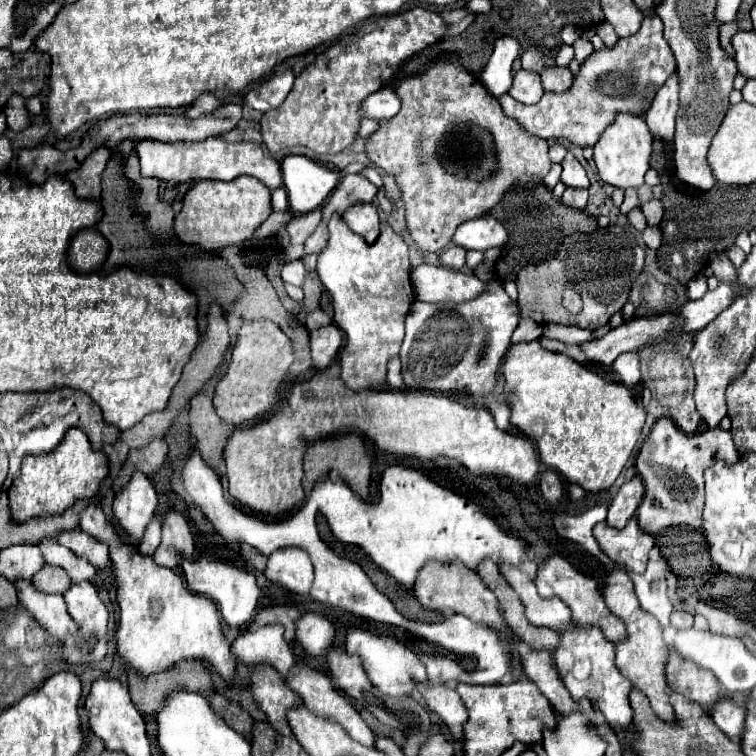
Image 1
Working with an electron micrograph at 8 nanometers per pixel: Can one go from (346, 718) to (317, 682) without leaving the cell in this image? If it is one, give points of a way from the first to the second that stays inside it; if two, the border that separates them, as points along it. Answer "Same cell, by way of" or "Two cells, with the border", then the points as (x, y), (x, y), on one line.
Same cell, by way of (328, 703)

